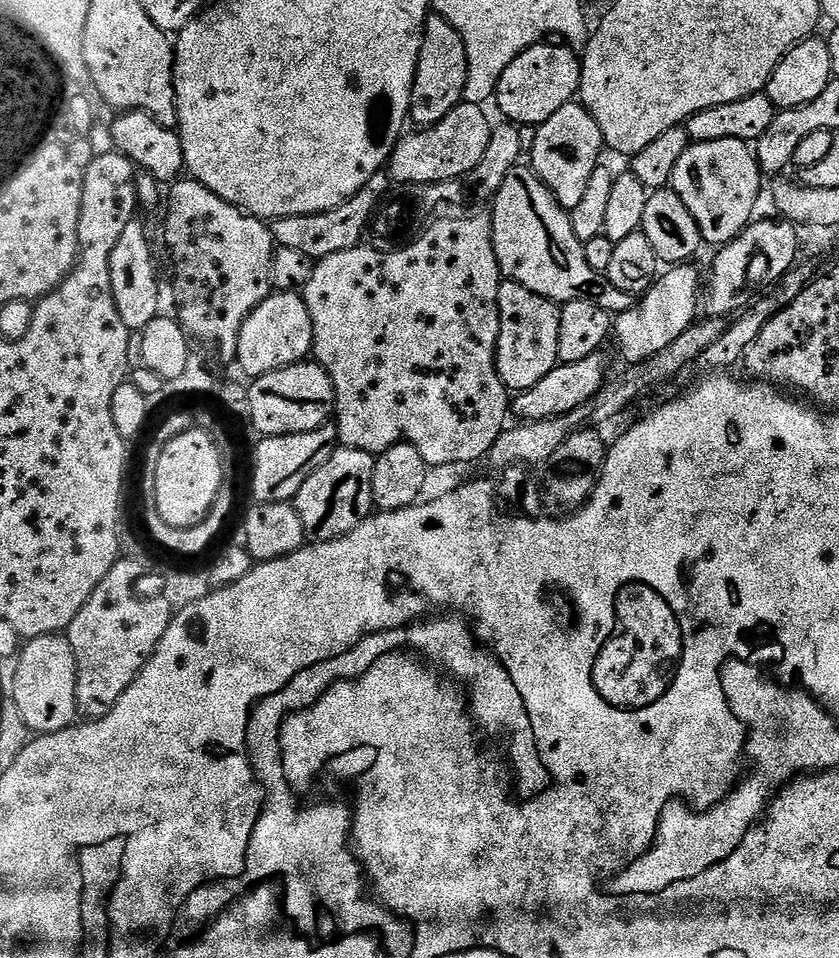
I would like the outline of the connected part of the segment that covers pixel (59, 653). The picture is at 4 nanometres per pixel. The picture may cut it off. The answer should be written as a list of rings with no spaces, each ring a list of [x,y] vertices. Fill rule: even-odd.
[[[67,635],[31,637],[21,647],[15,661],[14,700],[29,733],[61,732],[77,723],[76,663]]]

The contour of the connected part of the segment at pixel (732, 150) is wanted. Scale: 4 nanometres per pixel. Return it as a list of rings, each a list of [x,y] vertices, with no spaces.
[[[726,138],[689,143],[686,154],[674,166],[670,187],[686,202],[686,210],[694,214],[701,241],[705,245],[723,246],[739,236],[757,215],[760,180],[762,173],[755,151],[745,141]]]

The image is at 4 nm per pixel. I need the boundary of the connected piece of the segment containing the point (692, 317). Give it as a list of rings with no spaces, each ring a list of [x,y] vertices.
[[[685,262],[669,267],[667,269],[668,273],[665,276],[663,273],[656,283],[633,303],[629,312],[619,313],[615,317],[614,344],[616,340],[616,348],[620,351],[620,356],[624,359],[623,363],[625,365],[637,364],[654,354],[658,354],[658,350],[666,350],[666,346],[670,346],[670,342],[674,342],[674,338],[686,334],[689,326],[697,323],[698,309],[702,304],[702,272],[700,276],[699,270],[691,268],[692,266],[691,263]]]

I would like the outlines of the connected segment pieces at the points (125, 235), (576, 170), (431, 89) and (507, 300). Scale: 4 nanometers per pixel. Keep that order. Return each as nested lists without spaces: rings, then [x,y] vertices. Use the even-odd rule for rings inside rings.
[[[134,218],[122,230],[114,254],[110,254],[110,286],[114,290],[114,306],[122,314],[129,330],[145,328],[154,318],[161,315],[160,280],[156,277],[156,260],[152,257],[152,244],[140,218]]]
[[[573,102],[562,106],[558,114],[550,114],[550,118],[539,125],[538,135],[534,138],[534,150],[530,154],[530,167],[548,187],[550,194],[554,194],[556,201],[571,210],[585,196],[590,177],[596,168],[601,167],[600,155],[603,152],[606,152],[606,145],[602,130],[598,130],[598,122],[594,122],[583,104]]]
[[[435,14],[429,15],[424,22],[422,34],[422,50],[418,54],[418,66],[414,74],[414,86],[412,87],[412,110],[410,113],[411,123],[420,128],[430,128],[433,124],[442,122],[450,110],[454,110],[462,103],[466,90],[466,46],[446,22],[446,18]]]
[[[504,278],[501,279],[498,290],[498,314],[500,329],[496,343],[496,369],[509,393],[519,394],[530,390],[530,386],[538,386],[538,382],[542,382],[542,378],[546,378],[546,374],[553,372],[560,363],[558,354],[560,308],[552,300],[542,298],[542,294],[534,294],[534,290],[526,290],[526,286]]]

